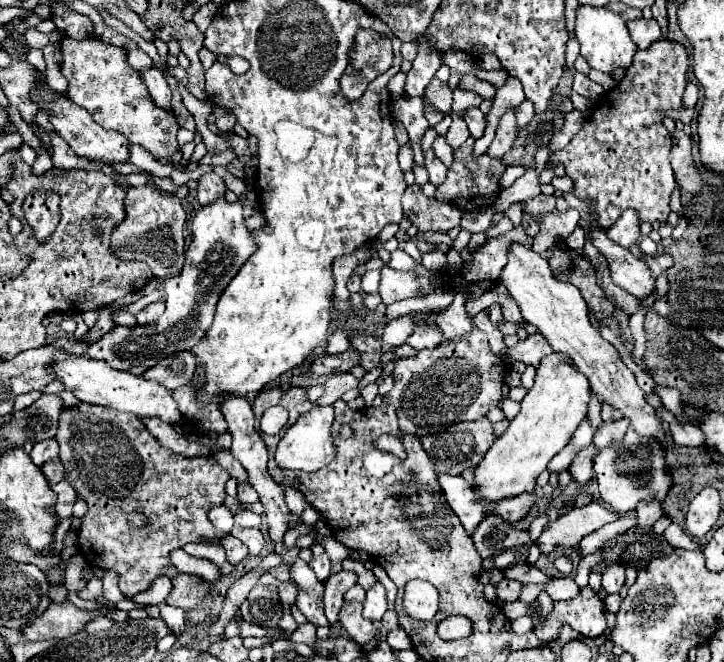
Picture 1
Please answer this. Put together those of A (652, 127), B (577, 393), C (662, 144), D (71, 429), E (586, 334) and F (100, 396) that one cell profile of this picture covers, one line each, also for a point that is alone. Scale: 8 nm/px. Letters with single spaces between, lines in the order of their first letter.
A C
B
D
E
F

